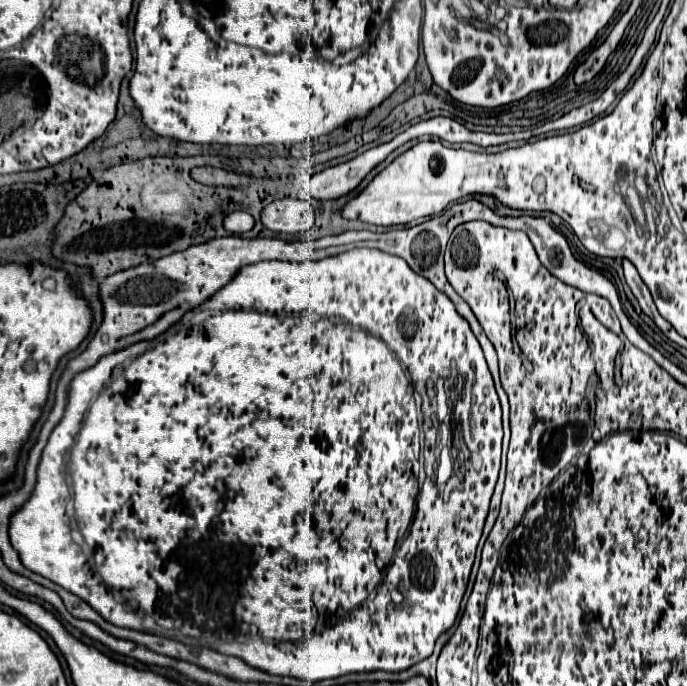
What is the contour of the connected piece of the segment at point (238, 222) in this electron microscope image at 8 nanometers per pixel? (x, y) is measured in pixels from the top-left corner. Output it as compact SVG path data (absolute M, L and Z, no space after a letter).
M239 210L226 216L223 226L230 234L241 235L250 231L254 223L255 220L249 213Z

